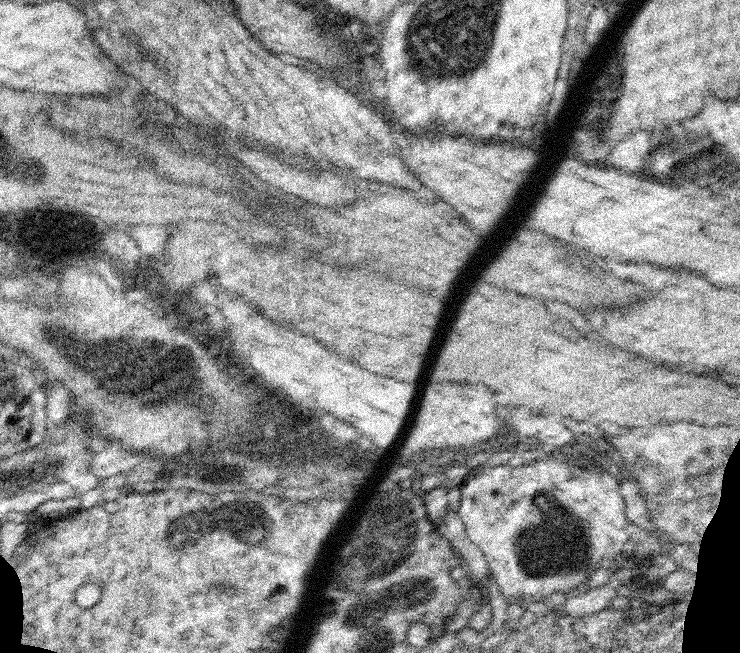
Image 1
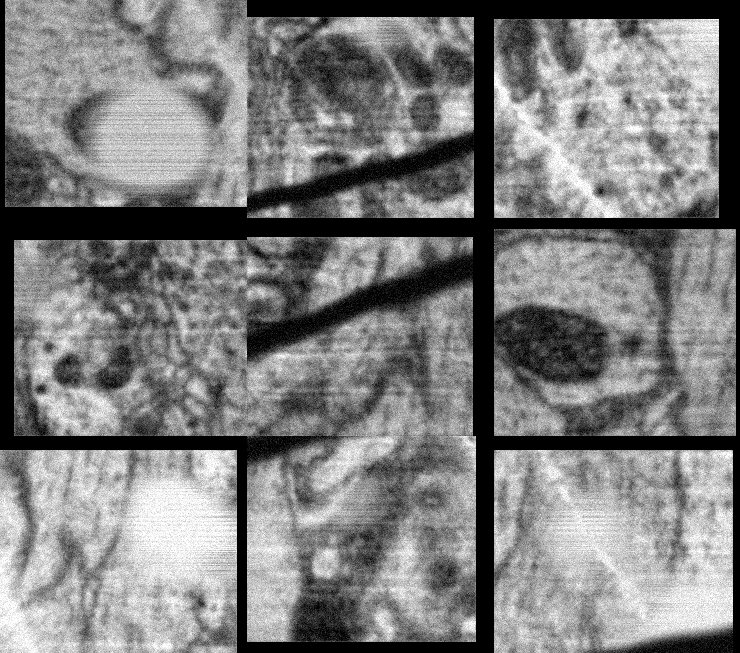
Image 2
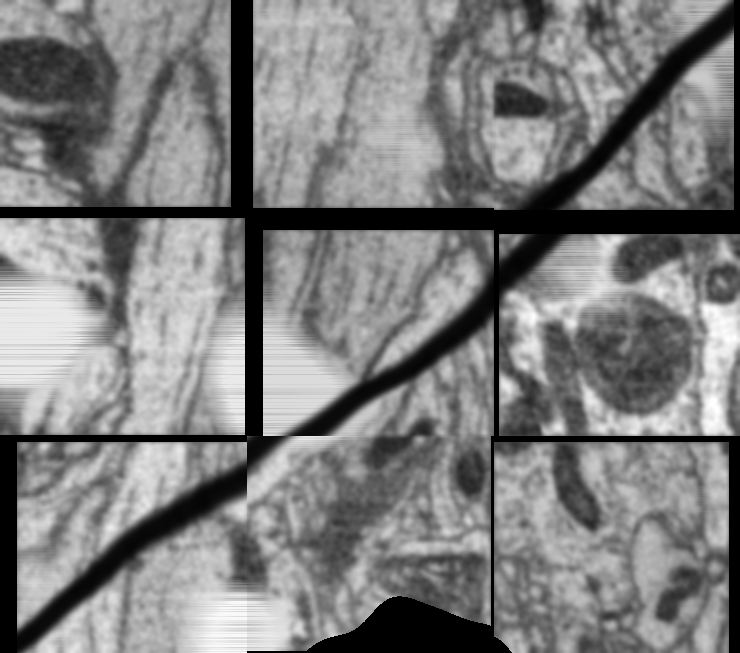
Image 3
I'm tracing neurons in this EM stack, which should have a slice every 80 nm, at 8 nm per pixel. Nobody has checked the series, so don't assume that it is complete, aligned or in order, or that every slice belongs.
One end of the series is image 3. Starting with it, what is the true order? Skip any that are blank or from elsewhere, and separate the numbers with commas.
3, 2, 1

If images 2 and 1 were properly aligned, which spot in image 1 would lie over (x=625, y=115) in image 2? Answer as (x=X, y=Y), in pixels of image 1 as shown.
(x=118, y=568)

